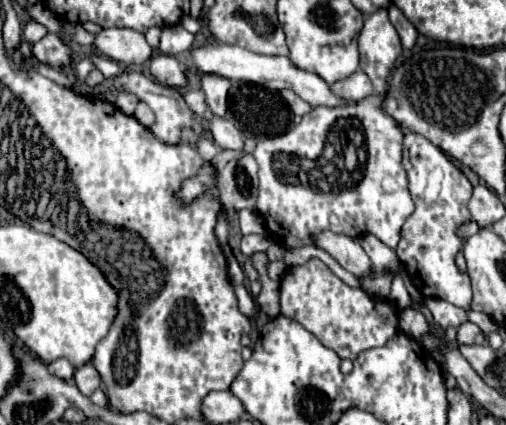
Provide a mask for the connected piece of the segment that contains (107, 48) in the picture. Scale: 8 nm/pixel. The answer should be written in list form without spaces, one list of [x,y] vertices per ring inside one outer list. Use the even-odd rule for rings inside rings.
[[[106,28],[94,38],[94,48],[98,54],[106,58],[134,66],[142,64],[152,56],[152,48],[148,46],[144,34],[130,30],[130,28]]]

